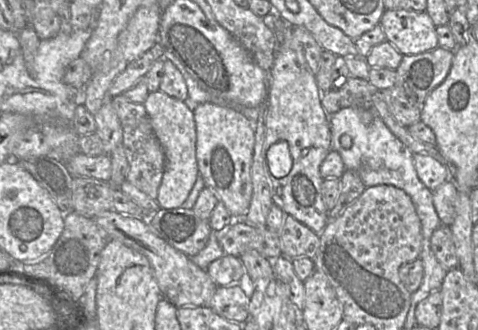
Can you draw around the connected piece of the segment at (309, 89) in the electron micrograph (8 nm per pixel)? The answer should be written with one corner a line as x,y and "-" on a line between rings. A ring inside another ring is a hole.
285,22
279,36
275,61
268,75
268,107
262,146
264,170
271,184
273,203
318,234
329,221
329,213
321,194
323,178
320,165
331,151
330,116
321,104
321,96
316,76
304,57
302,45
291,37
289,25
-
282,140
289,143
293,165
288,175
277,178
269,171
266,155
272,145

